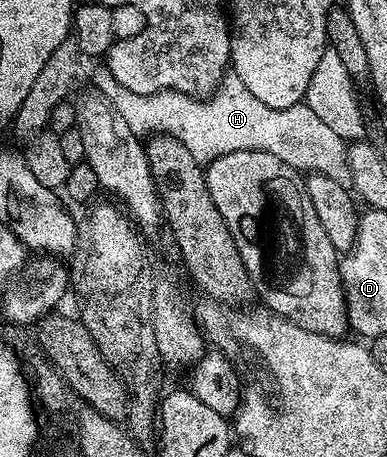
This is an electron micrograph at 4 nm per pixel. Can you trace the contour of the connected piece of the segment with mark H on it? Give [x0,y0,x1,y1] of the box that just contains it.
[92,65,354,189]

